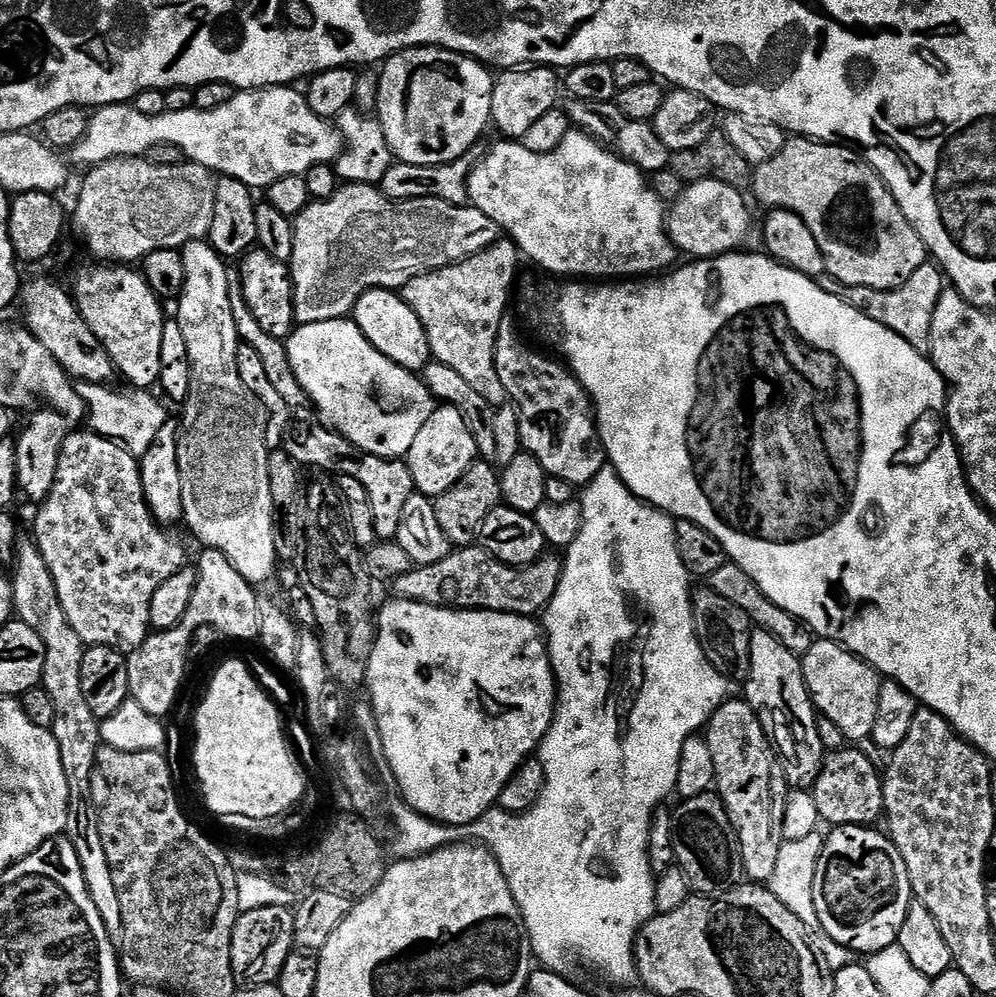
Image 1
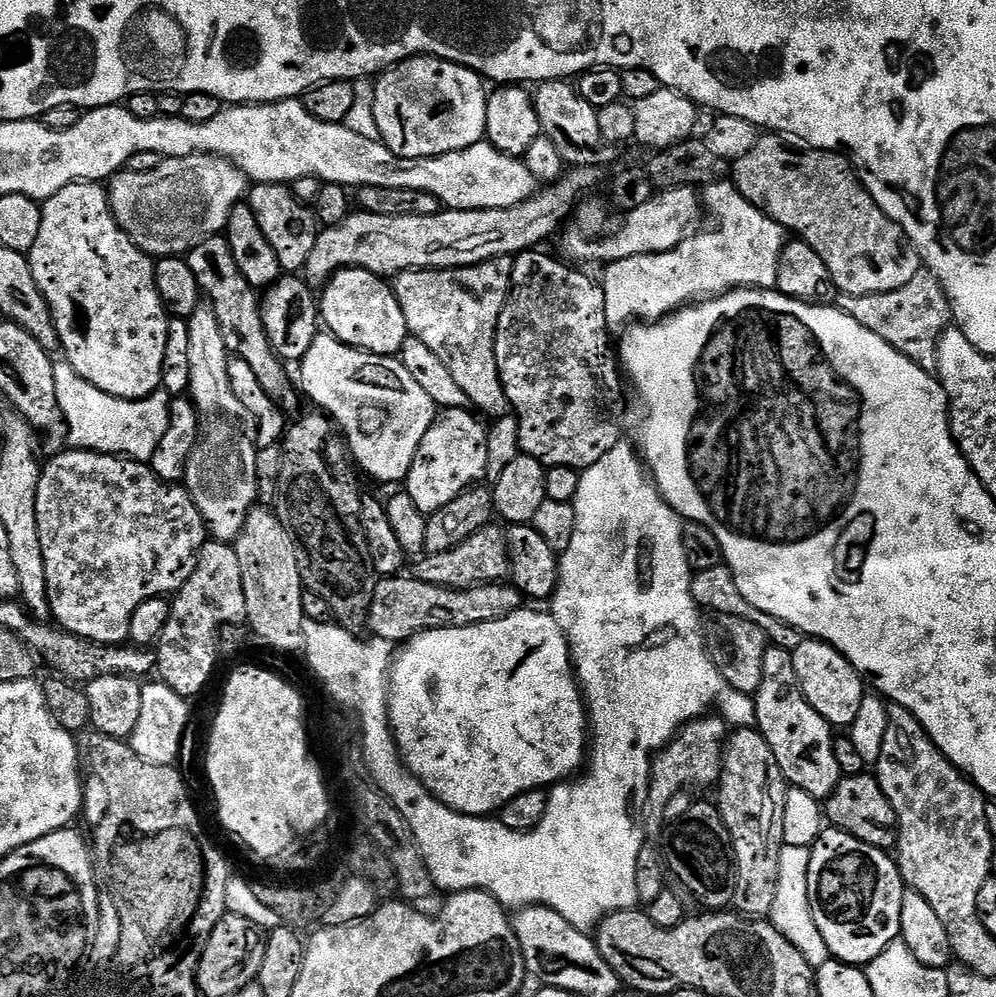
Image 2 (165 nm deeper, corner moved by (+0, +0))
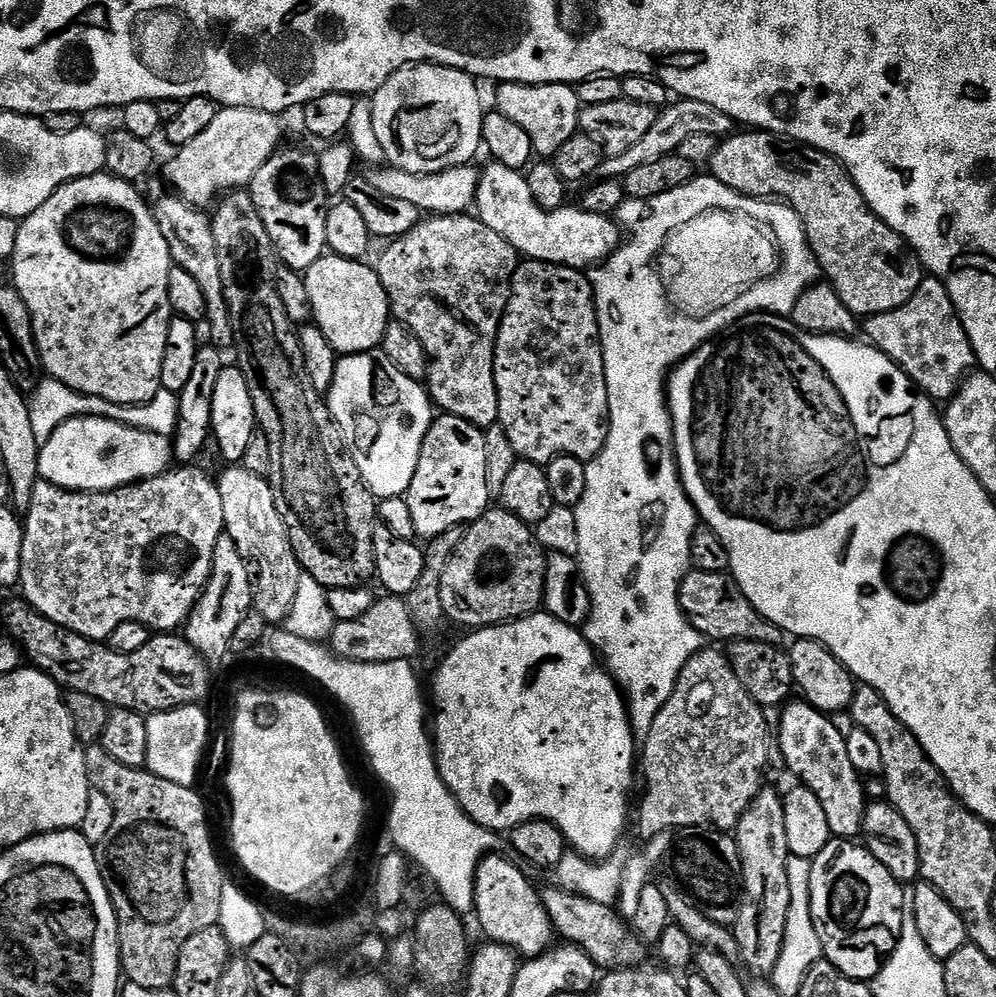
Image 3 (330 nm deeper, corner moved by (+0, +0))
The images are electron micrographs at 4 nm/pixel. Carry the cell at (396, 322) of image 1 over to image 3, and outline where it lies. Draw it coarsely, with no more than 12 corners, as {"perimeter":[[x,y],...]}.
{"perimeter":[[325,254],[304,276],[337,354],[380,347],[390,322],[375,267]]}

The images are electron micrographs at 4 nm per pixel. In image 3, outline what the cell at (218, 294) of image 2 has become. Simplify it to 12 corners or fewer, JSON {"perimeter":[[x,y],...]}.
{"perimeter":[[175,194],[154,204],[172,263],[198,281],[216,346],[231,345],[207,211]]}

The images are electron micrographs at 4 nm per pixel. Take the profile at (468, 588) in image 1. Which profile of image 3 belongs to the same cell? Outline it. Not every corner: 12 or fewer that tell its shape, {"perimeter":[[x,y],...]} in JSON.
{"perimeter":[[388,594],[339,621],[330,648],[363,664],[411,661],[421,633]]}

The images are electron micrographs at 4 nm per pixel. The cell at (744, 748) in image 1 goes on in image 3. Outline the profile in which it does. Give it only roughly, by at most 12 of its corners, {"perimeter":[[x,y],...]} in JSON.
{"perimeter":[[761,787],[734,830],[739,959],[771,977],[790,914],[784,802]]}

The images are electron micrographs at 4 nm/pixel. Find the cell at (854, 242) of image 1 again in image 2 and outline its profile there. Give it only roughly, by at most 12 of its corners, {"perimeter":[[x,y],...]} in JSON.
{"perimeter":[[761,135],[746,202],[814,246],[843,295],[898,290],[920,253],[847,156]]}

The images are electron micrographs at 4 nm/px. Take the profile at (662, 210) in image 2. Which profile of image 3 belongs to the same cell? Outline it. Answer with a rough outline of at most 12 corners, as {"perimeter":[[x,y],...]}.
{"perimeter":[[483,165],[474,212],[521,257],[599,266],[612,216],[547,212],[523,171]]}

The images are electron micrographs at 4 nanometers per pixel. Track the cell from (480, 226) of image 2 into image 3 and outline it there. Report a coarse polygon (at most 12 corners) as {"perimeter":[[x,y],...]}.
{"perimeter":[[677,99],[657,115],[646,138],[609,156],[599,175],[673,155],[693,134],[727,138],[737,121],[706,102]]}

